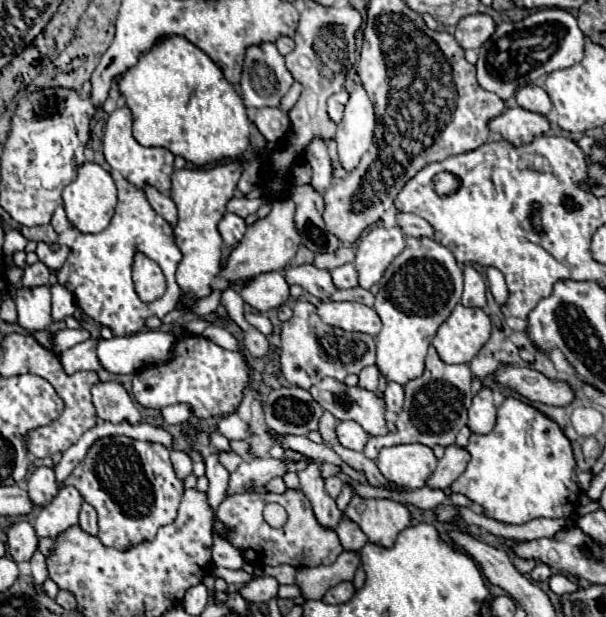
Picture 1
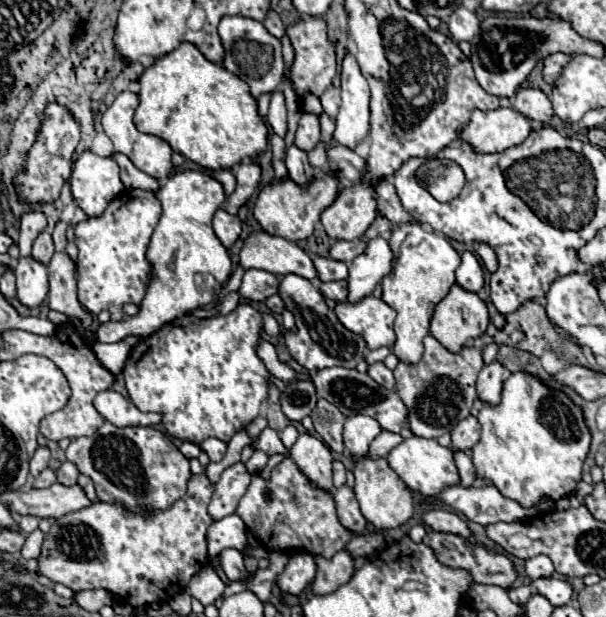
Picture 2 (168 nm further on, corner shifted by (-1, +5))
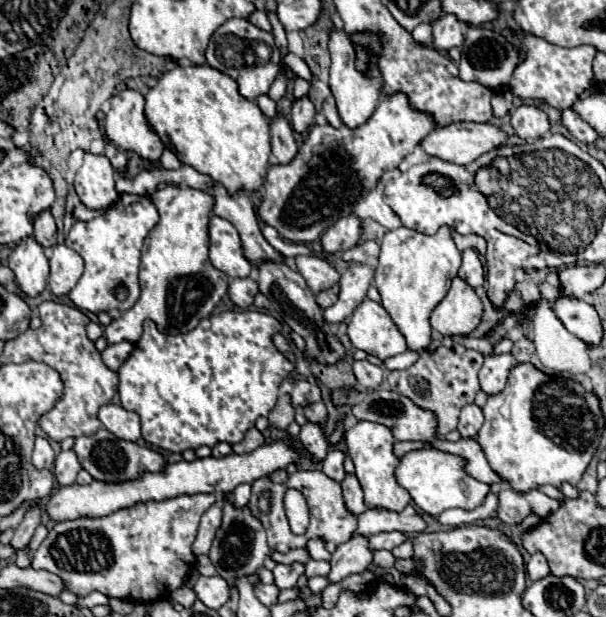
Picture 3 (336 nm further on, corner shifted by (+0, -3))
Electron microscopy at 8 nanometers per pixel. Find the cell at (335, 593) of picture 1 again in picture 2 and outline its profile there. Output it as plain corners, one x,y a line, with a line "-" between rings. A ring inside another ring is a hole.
340,550
330,560
314,556
316,560
316,580
312,584
312,594
330,594
338,586
348,582
348,574
354,572
354,558
348,550

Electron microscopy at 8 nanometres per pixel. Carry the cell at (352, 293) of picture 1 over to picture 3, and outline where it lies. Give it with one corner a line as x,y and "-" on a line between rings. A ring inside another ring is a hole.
333,286
333,288
323,290
323,292
317,294
317,304
321,308
329,308
329,306
333,306
337,302
337,296
339,296
339,286

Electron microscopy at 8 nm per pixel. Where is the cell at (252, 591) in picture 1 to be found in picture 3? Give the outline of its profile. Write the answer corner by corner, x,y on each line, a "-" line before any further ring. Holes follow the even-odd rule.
311,560
307,566
305,566
305,576
311,578
311,576
325,576
329,572
329,562
317,562
317,560

